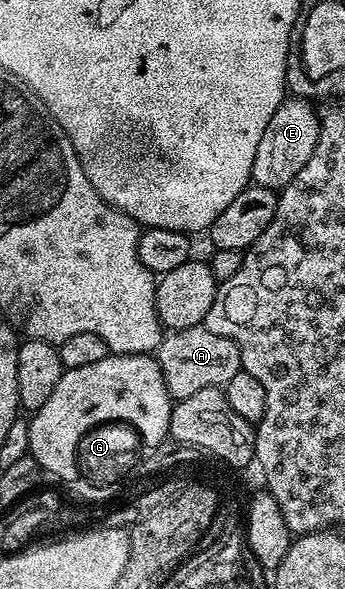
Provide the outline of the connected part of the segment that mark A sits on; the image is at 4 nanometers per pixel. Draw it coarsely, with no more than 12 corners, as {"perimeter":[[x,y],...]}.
{"perimeter":[[204,324],[162,337],[155,357],[174,400],[224,387],[235,343]]}

